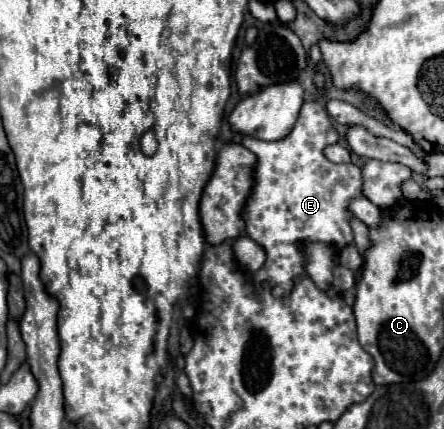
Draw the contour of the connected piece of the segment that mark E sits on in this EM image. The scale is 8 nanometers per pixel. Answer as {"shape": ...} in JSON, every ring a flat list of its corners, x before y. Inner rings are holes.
{"shape":[[316,101,302,105,292,131,284,139,262,141,250,135,242,139,242,145,250,149,258,159,254,165,254,185,244,203,242,219,246,223,246,235,252,241,256,241,266,253,264,265,256,273,250,273,250,275,258,283,268,283,274,297,288,297,290,291,294,289,296,279,308,275,306,273,306,245,328,243,334,247,336,253,340,253,346,245,354,243,354,233,350,227,354,213,350,211,350,201,356,197,362,197,362,169,354,163,338,165,324,157,324,149,338,141,340,141,340,135,336,127,332,125,326,109]]}

